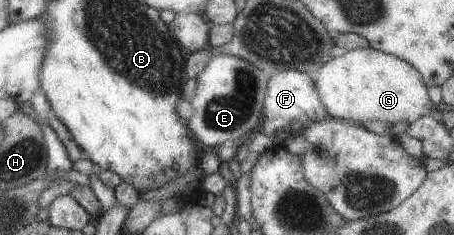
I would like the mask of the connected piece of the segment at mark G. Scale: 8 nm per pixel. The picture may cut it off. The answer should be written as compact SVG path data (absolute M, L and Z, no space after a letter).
M369 46L333 55L310 77L327 115L331 118L350 120L356 124L362 124L364 121L382 121L389 125L398 121L407 121L411 124L417 117L428 114L432 106L426 94L427 87L413 67L396 56L385 54Z

